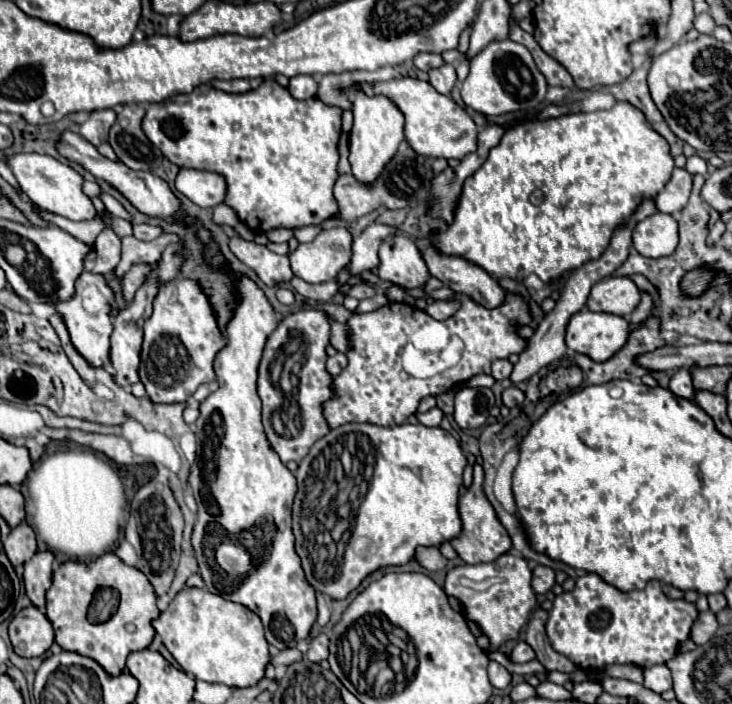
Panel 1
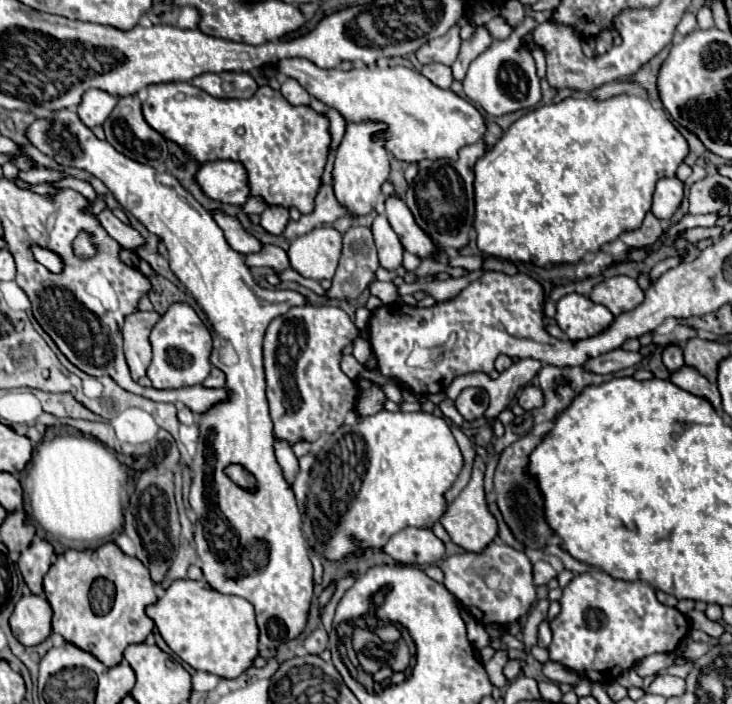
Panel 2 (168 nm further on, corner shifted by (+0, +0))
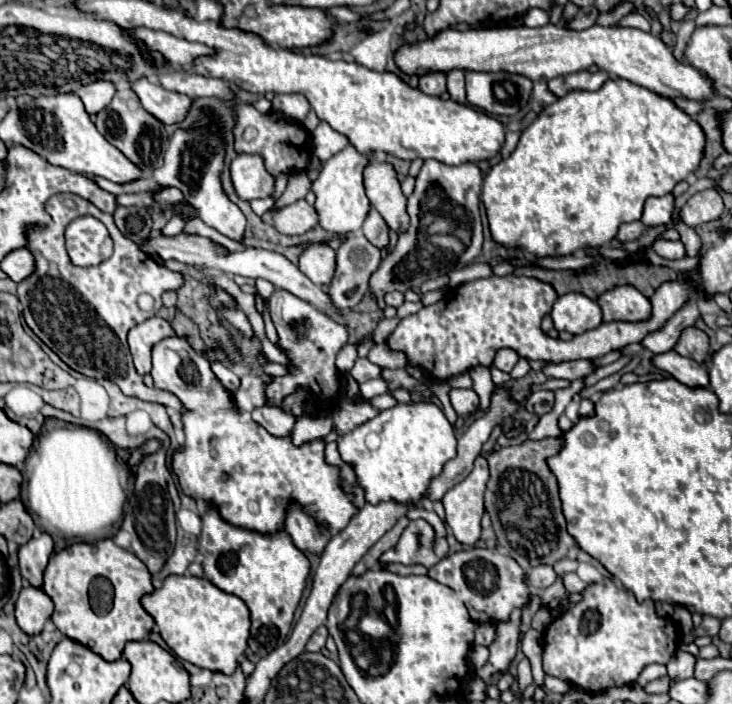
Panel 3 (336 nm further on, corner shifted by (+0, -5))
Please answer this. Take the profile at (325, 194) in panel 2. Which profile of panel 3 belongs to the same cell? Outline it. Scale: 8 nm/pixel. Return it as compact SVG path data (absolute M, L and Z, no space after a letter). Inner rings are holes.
M297 200L295 204L283 208L275 216L275 228L287 236L301 236L307 230L319 224L315 206L307 204L305 200Z

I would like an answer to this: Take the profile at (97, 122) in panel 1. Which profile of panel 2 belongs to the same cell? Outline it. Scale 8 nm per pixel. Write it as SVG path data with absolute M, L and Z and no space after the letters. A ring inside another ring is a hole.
M87 89L87 93L83 93L83 101L77 105L77 115L87 127L103 125L115 103L117 99L103 93L103 89Z

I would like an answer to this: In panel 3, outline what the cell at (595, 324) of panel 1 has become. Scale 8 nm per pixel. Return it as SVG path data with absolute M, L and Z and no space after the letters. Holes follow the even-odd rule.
M583 294L559 296L553 304L551 318L557 330L567 330L571 334L583 334L601 324L603 314L595 300Z

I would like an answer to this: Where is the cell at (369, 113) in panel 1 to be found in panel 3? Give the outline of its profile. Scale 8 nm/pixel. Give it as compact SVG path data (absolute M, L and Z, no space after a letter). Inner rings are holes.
M347 144L347 148L343 148L339 154L335 154L335 158L329 158L323 164L319 178L311 186L313 192L317 194L315 210L319 214L321 228L325 228L327 232L333 232L333 234L357 234L361 230L361 226L371 210L371 202L369 202L369 198L365 194L365 186L363 186L363 170L367 166L369 166L369 158L361 152L357 152L357 148L353 144Z

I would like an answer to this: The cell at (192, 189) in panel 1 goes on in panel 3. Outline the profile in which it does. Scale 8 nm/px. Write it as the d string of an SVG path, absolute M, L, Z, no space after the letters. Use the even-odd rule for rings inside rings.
M239 154L231 162L231 182L241 200L267 198L273 192L275 180L267 174L263 160L257 154Z

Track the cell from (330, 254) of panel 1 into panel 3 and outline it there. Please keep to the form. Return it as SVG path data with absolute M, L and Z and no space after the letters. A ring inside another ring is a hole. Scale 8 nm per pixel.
M325 242L307 246L299 256L299 270L317 286L329 284L335 272L335 250Z

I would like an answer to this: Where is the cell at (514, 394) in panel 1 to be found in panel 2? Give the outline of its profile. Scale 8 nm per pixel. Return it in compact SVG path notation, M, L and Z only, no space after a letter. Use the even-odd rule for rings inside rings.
M527 385L523 387L521 395L519 395L519 405L525 409L525 411L531 411L531 409L537 409L543 405L543 391L535 385Z

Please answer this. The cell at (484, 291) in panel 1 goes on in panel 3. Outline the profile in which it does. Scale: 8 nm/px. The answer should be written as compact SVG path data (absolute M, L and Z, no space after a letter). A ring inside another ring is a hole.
M371 160L371 166L367 166L365 170L365 192L373 208L383 216L393 232L407 232L409 216L405 210L405 196L399 188L391 164L377 164L375 160Z

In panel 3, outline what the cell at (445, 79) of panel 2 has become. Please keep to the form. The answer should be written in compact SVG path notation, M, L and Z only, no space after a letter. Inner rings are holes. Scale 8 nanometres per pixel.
M427 72L419 78L419 90L429 96L441 96L447 90L445 80L447 76L443 72Z

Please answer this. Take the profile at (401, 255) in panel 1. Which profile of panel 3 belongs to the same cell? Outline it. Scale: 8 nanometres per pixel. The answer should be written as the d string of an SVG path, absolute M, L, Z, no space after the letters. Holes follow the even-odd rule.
M375 208L371 210L371 214L367 216L367 220L363 224L363 234L379 250L389 248L389 226L387 226L387 222L383 222L381 214Z

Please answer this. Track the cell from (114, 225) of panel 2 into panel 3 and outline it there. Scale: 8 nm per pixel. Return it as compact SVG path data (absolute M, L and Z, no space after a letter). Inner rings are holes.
M179 234L175 238L167 238L167 236L161 236L159 238L145 238L141 242L137 242L139 250L149 254L149 256L155 256L159 254L163 260L177 260L177 262L183 262L187 266L197 266L197 268L215 268L215 270L221 270L225 274L239 274L239 276L249 276L249 278L265 278L269 280L275 288L283 288L287 292L291 292L293 296L313 304L315 308L331 314L335 308L331 306L331 300L327 298L327 294L321 290L321 286L313 284L295 264L291 264L285 256L277 254L277 252L269 252L269 250L261 250L261 248L247 248L245 252L229 252L227 248L215 244L213 240L209 238L203 238L203 236L191 236L191 234Z

